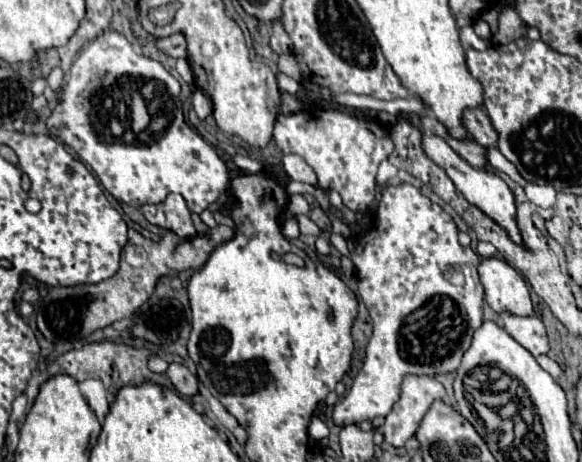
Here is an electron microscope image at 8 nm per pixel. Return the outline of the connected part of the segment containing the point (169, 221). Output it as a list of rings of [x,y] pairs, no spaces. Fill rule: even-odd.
[[[170,193],[158,205],[142,205],[140,211],[148,219],[148,223],[152,223],[152,225],[174,231],[180,237],[194,237],[196,235],[196,229],[190,219],[190,211],[178,193]]]

